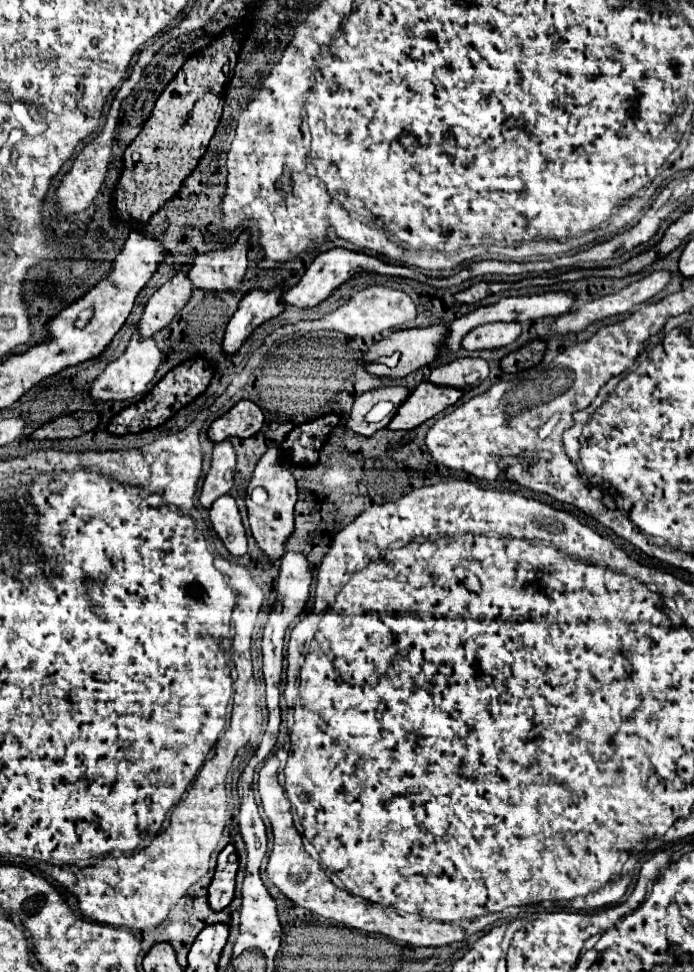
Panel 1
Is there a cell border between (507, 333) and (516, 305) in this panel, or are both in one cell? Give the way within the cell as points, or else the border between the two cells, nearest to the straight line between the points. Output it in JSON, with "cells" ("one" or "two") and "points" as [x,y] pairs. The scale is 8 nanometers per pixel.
{"cells":"two","points":[[461,347],[464,336],[474,328],[482,326],[482,324],[496,322],[520,323]]}

